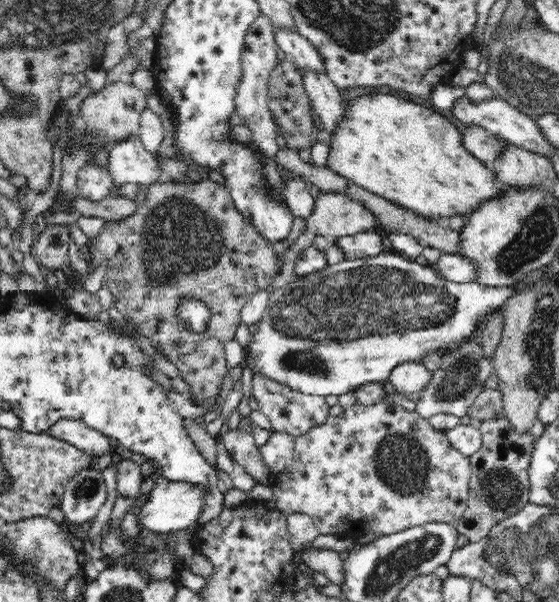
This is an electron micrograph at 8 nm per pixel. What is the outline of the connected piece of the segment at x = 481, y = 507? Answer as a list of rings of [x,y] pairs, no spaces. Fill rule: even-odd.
[[[505,414],[480,421],[477,425],[482,434],[482,443],[479,450],[468,457],[471,478],[467,508],[463,516],[455,522],[458,534],[467,536],[470,543],[487,536],[498,522],[515,514],[529,503],[528,471],[535,443],[530,431],[517,433]]]

